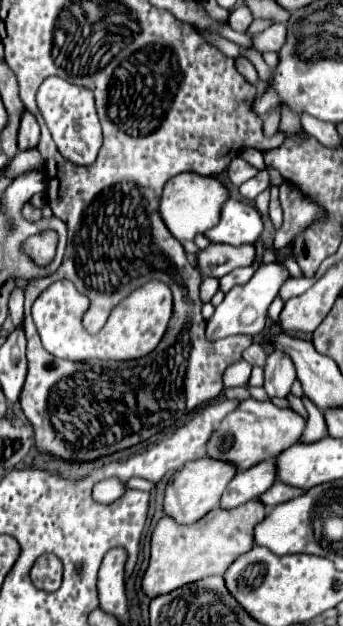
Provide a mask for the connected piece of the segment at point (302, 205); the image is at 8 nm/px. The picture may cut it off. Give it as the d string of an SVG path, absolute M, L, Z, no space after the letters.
M284 182L280 186L280 202L284 210L284 224L274 236L274 250L282 250L292 242L296 232L304 230L312 220L322 216L318 204L312 204L310 200L304 200L298 188Z

